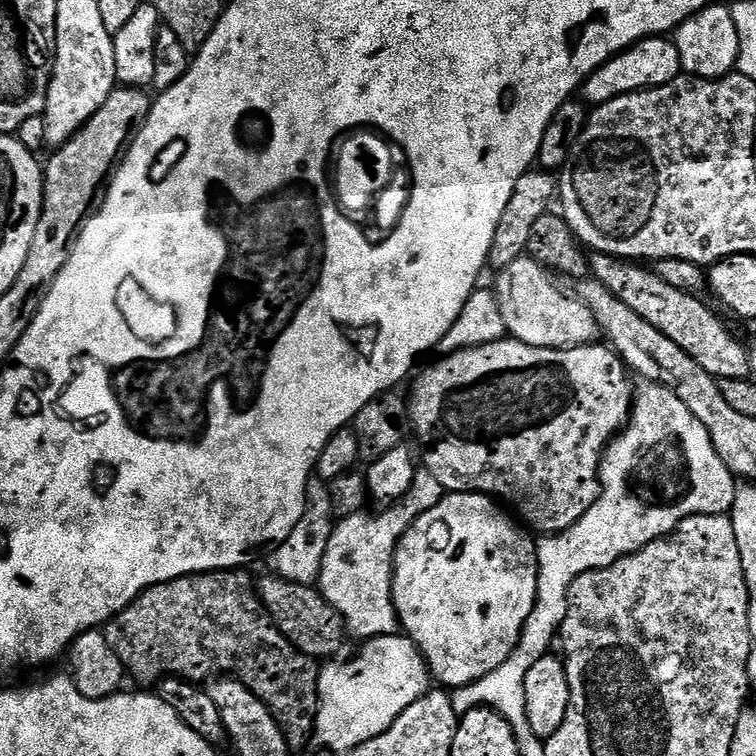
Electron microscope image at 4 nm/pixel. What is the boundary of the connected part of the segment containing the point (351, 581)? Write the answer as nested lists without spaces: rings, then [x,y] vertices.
[[[426,470],[417,471],[410,490],[401,500],[389,504],[377,516],[368,516],[367,511],[359,512],[353,516],[345,516],[335,525],[332,537],[326,548],[325,557],[322,558],[322,568],[318,581],[318,590],[328,599],[330,606],[338,610],[338,614],[344,617],[344,622],[349,633],[360,638],[374,636],[394,636],[401,631],[400,619],[394,606],[392,597],[392,563],[398,542],[410,530],[410,526],[426,510],[438,506],[438,502],[446,495],[442,482],[434,478]]]

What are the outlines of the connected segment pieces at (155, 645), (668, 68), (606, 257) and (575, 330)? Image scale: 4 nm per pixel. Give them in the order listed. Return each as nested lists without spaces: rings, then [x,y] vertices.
[[[244,570],[196,572],[192,576],[156,584],[146,589],[128,608],[123,608],[113,620],[109,620],[103,634],[114,654],[118,654],[123,662],[127,675],[131,679],[133,676],[140,686],[155,685],[165,676],[179,676],[181,680],[193,682],[204,682],[217,674],[235,676],[271,710],[284,737],[288,739],[288,747],[293,753],[300,754],[316,731],[321,665],[313,657],[299,652],[282,634],[282,630],[278,630],[260,601],[257,581],[251,580],[246,573]]]
[[[667,35],[648,36],[645,40],[639,40],[632,47],[627,48],[626,51],[610,57],[601,68],[590,73],[582,85],[582,96],[585,96],[583,99],[589,105],[605,104],[619,96],[640,92],[644,88],[661,88],[675,76],[681,75],[681,72],[675,39]]]
[[[592,252],[590,256],[590,276],[597,280],[630,310],[644,318],[654,326],[654,330],[662,330],[670,342],[682,346],[706,374],[715,376],[717,380],[730,378],[749,379],[750,362],[745,341],[740,341],[710,309],[701,297],[691,296],[688,292],[678,290],[667,284],[651,267],[640,262],[625,260],[611,256],[605,252]]]
[[[528,255],[515,259],[510,266],[501,269],[496,274],[494,295],[499,304],[505,331],[516,340],[526,345],[538,346],[544,349],[575,348],[578,345],[595,343],[599,337],[599,326],[592,312],[576,296],[571,298],[564,294],[553,282],[555,280],[543,265]]]

